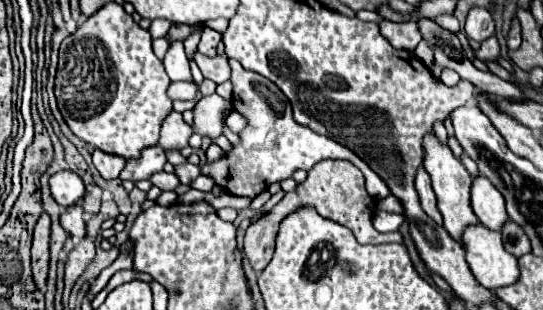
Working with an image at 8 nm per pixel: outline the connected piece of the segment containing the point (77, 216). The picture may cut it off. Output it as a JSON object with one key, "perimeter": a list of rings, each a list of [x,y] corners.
{"perimeter":[[[79,204],[61,212],[61,226],[75,238],[75,242],[79,242],[87,236],[87,228],[85,228],[81,214],[83,214],[83,208]]]}

